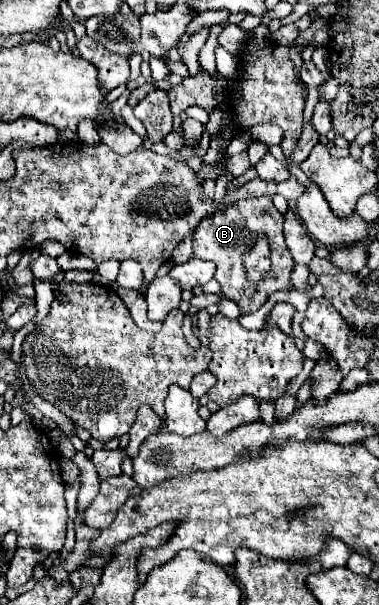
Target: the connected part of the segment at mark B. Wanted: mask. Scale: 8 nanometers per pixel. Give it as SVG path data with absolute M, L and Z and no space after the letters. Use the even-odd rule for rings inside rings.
M243 198L241 202L235 202L229 206L229 210L221 214L211 214L203 218L193 234L193 254L201 260L211 260L215 262L215 280L221 284L223 296L231 298L238 306L241 306L244 314L256 312L266 302L269 296L277 290L287 290L291 280L289 274L295 266L289 248L285 246L283 238L283 214L273 206L271 198ZM257 234L265 234L269 238L271 246L271 262L273 268L270 269L264 280L257 284L249 282L245 278L245 268L241 266L241 254L245 252L245 246L257 238Z

